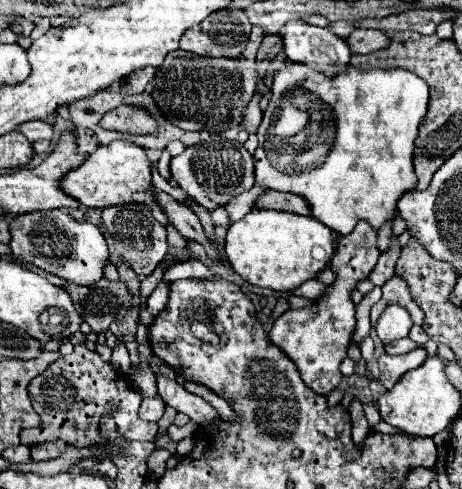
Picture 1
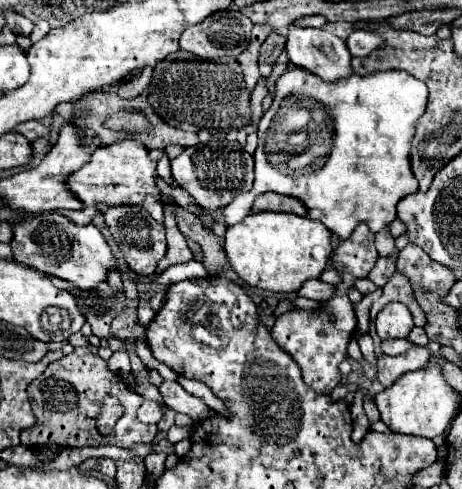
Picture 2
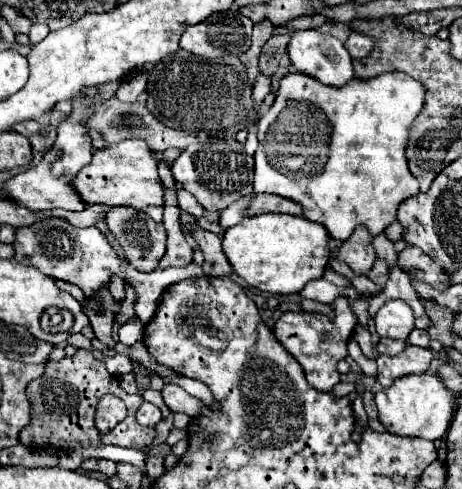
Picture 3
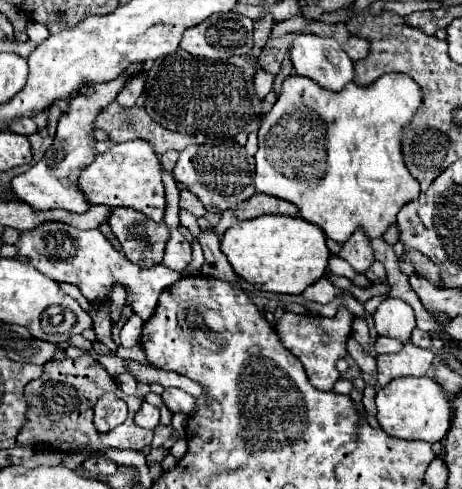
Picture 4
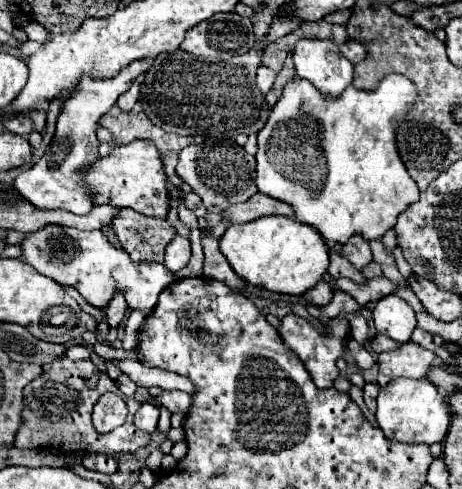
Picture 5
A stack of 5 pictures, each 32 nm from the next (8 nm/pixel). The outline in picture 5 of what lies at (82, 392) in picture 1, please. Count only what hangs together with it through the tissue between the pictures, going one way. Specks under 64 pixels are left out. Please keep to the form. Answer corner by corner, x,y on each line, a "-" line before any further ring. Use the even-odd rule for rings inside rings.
60,358
54,362
48,362
42,366
42,374
32,380
26,388
24,388
24,412
22,412
22,422
20,428
16,432
14,438
14,446
20,450
30,450
30,448
54,448
60,454
80,454
80,452
102,452
102,454
130,454
136,452
140,446
146,446
150,442
150,434
138,430
134,426
134,412
140,408
140,404
134,398
124,396
118,386
108,378
108,374
102,374
92,360
70,360
70,358
-
92,374
98,374
98,386
96,388
88,388
88,378
-
106,392
114,392
118,394
126,406
128,406
128,416
126,422
108,432
108,434
98,434
90,414
92,414
92,406
96,404
96,400
106,394

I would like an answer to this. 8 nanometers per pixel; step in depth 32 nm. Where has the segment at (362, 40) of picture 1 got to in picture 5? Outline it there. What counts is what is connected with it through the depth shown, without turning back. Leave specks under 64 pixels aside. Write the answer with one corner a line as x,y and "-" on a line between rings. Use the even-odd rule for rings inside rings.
348,40
346,44
340,44
340,54
346,56
356,66
360,60
364,60
366,50
364,50
364,44
354,42
354,40

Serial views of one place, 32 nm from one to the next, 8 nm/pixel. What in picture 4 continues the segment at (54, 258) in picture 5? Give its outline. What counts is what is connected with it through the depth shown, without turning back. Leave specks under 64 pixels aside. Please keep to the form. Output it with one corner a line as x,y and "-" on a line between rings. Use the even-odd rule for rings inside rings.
44,222
30,232
22,232
16,248
20,250
18,254
20,262
32,264
38,272
56,282
78,286
78,290
88,302
100,304
104,296
110,296
114,284
122,284
128,294
128,304
136,314
142,316
142,320
148,320
152,316
160,292
184,276
184,272
170,270
164,264
140,268
132,264
122,252
118,252
100,230
86,230
86,232
72,230
62,222

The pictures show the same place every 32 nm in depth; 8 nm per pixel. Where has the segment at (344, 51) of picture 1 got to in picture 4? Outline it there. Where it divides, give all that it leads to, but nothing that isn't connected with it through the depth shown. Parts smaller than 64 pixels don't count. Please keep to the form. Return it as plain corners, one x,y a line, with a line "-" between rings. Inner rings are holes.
298,34
290,56
298,76
310,78
320,88
340,92
352,82
352,60
344,54
334,38
322,38
316,34

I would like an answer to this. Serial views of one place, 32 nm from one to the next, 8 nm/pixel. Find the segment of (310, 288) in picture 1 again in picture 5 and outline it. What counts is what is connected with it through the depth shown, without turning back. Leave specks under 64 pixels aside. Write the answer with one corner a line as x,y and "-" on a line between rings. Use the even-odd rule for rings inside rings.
322,280
322,282
318,282
310,292
304,294
304,300
306,300
306,304
326,306
326,304
332,300
332,290
330,290
330,286

